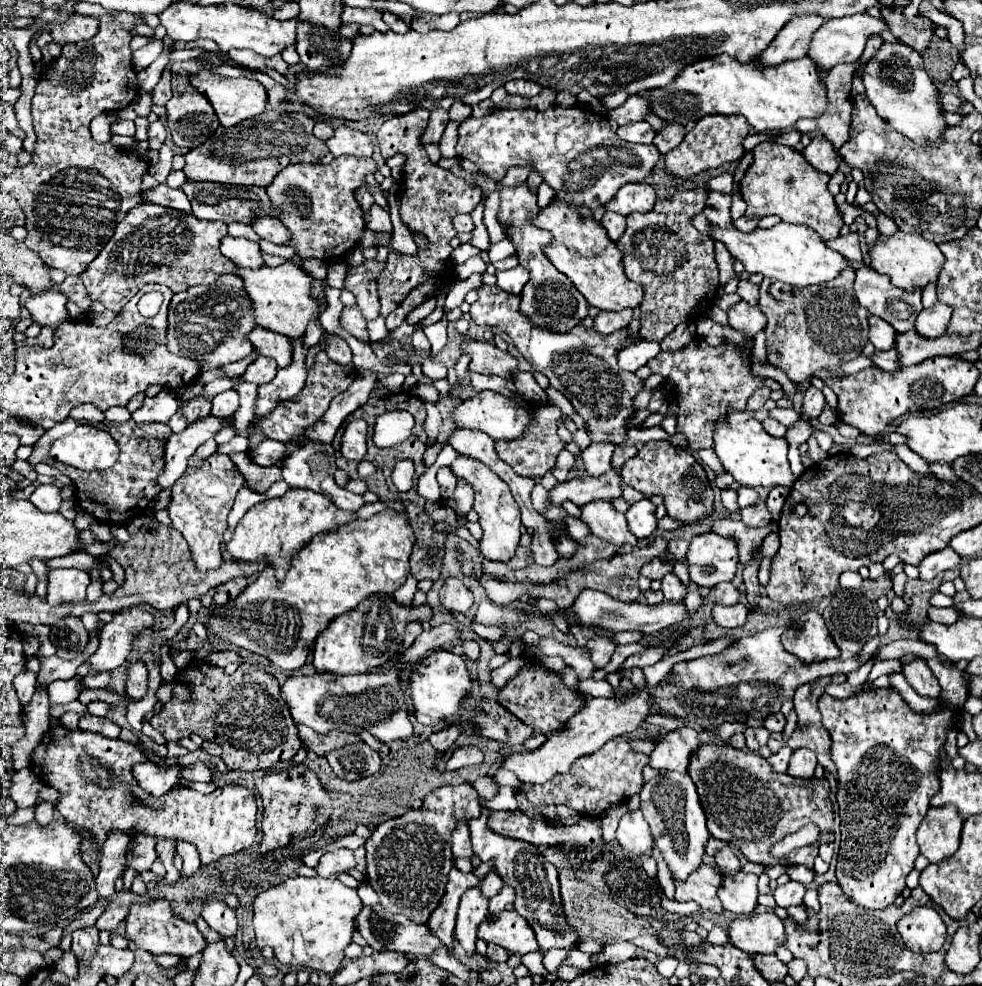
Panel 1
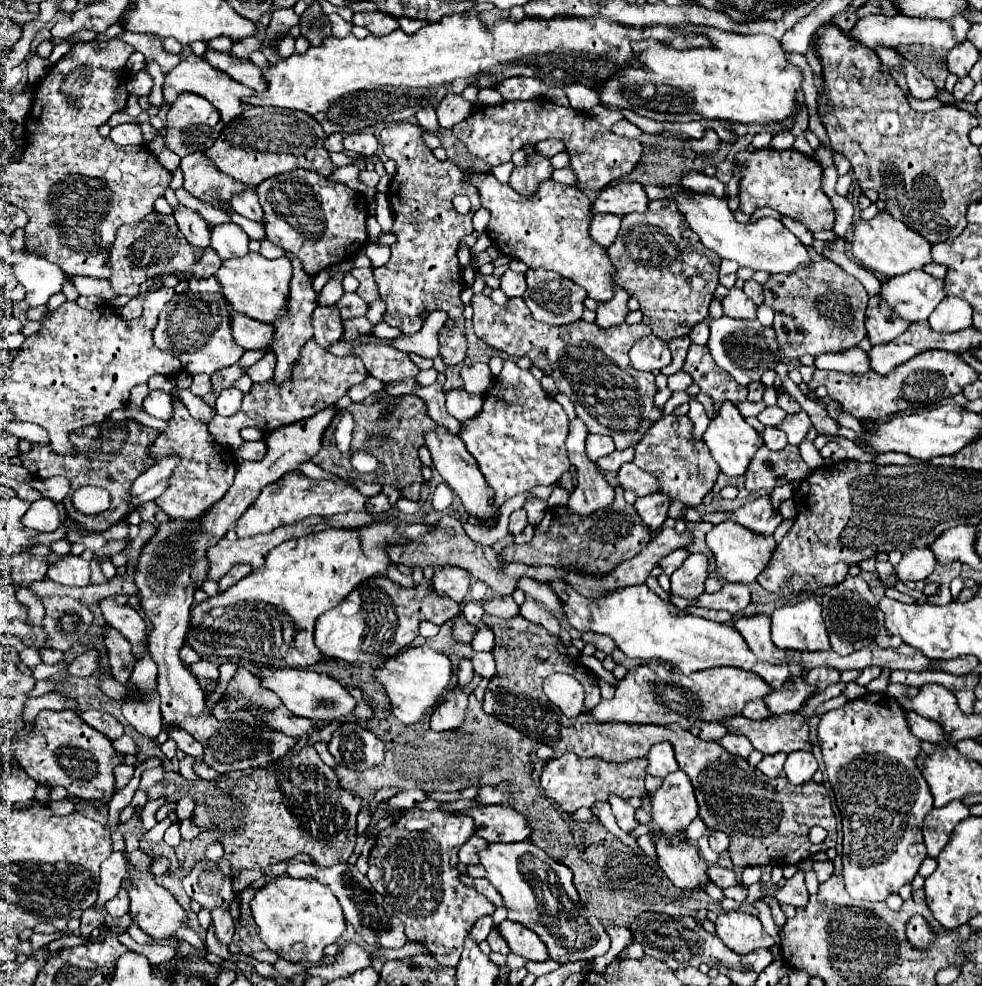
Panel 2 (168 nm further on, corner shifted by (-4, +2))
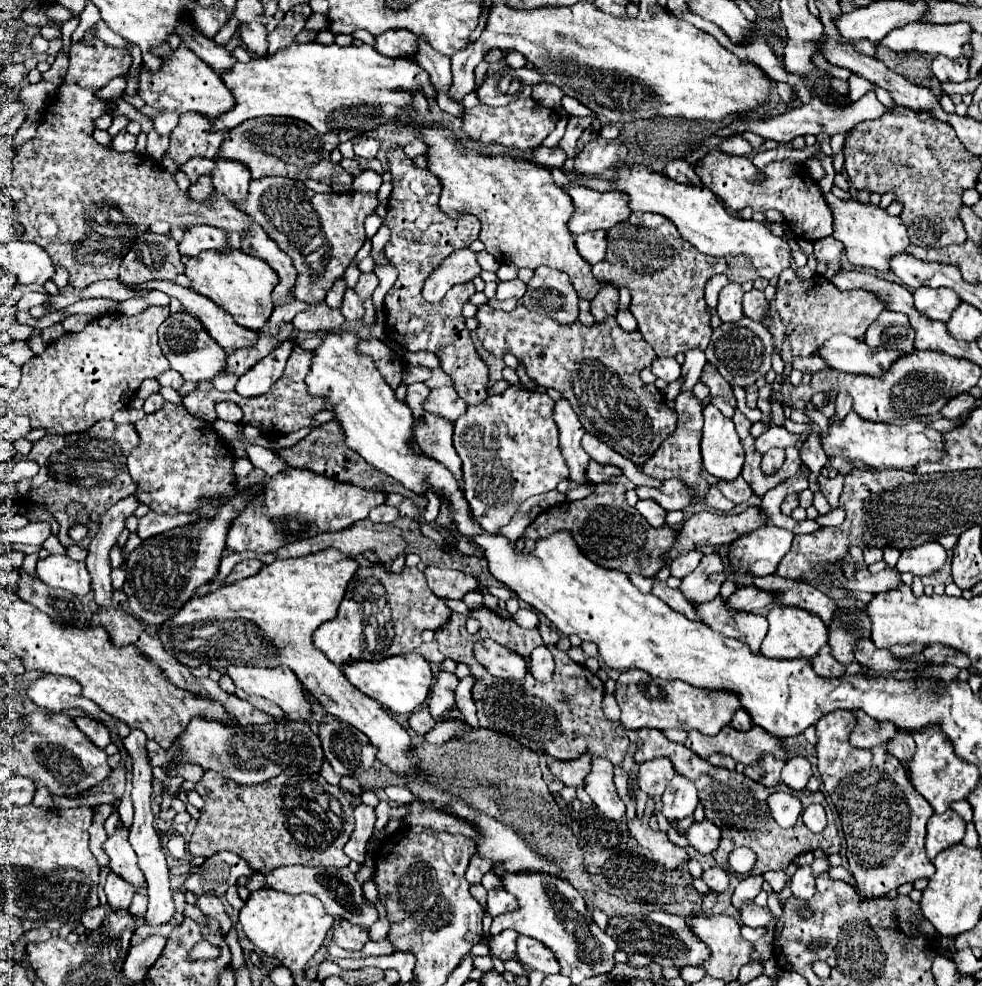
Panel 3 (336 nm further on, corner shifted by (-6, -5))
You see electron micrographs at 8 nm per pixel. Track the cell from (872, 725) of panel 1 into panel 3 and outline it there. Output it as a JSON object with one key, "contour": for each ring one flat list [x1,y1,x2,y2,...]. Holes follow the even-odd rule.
{"contour":[[832,711,816,723,818,771,826,791,830,793,832,803,840,813,844,837,848,843,850,873,856,879,858,891,868,897,880,897,890,893,892,889,898,889,902,883,914,883,916,879,934,875,934,863,926,857,924,851,926,823,934,815,934,811,926,803,926,799,912,787,904,765,894,755,888,753,886,743,870,749,860,749,850,743,850,733,854,727,856,727,856,715,850,711]]}

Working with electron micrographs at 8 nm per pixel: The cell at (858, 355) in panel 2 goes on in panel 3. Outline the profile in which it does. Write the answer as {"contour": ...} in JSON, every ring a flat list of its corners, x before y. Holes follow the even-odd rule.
{"contour":[[812,355,812,357,798,357,798,359,794,359,794,369,798,369,798,371,802,371,802,373,810,373,810,375,814,375,816,371,822,371,822,369,826,369,828,365,826,365,826,361,820,357,820,355]]}

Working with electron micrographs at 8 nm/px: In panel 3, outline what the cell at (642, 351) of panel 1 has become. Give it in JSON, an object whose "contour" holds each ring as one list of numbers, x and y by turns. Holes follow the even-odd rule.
{"contour":[[658,357,658,359,652,361,650,369,652,369,652,373,656,377,660,377,660,379,664,379,668,383,672,383,672,381,676,381,680,377,680,365,678,365,678,361,674,357,666,357,666,359]]}

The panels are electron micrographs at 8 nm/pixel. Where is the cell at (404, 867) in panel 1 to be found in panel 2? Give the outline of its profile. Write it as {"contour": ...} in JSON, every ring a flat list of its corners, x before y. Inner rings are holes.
{"contour":[[410,810,406,816,402,816,398,822,382,830,376,838,374,848,370,850,368,858,368,880,372,886,384,896,386,904,394,908,394,914,402,920,406,928,406,938,412,942,424,944,428,954,442,966,456,967,464,948,464,940,468,930,474,926,474,922,482,916,494,914,494,904,486,900,486,896,478,894,476,890,468,888,466,884,460,884,460,872,458,872,458,850,460,846,474,834,474,820,468,816,452,816,450,812,434,810]]}

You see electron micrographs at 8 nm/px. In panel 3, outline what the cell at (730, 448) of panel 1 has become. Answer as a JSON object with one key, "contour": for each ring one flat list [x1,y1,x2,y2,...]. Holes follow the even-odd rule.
{"contour":[[712,403,704,405,702,461,704,469,724,481,734,481,742,473,744,449,738,439,734,421,724,417]]}

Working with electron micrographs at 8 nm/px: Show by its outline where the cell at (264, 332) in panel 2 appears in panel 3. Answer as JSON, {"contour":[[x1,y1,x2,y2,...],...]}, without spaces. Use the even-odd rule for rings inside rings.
{"contour":[[152,281,146,285,140,285,140,289,158,289,164,291,170,297,176,297,182,301,182,311,188,311,196,315,204,327,208,327,208,333,220,347,226,351,236,351,244,347,252,347,252,343,258,341,258,333,252,329,244,329,238,325,228,311,212,303,212,299,206,299,204,295,190,291,186,287,176,285,174,281]]}

